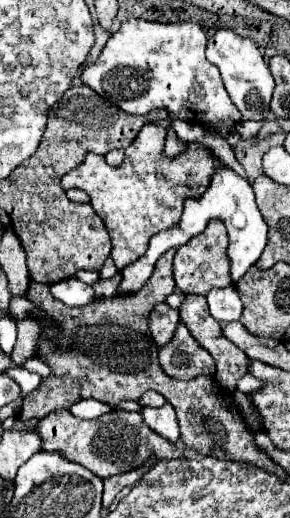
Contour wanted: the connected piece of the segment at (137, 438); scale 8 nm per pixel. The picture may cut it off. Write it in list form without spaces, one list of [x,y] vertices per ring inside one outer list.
[[[55,410],[37,422],[35,432],[41,438],[43,452],[59,452],[63,458],[85,466],[99,478],[109,478],[109,476],[139,468],[153,454],[159,460],[185,456],[177,446],[169,444],[159,434],[151,432],[151,428],[143,422],[139,412],[111,410],[109,414],[97,420],[81,420],[81,418],[75,418],[69,410]]]

